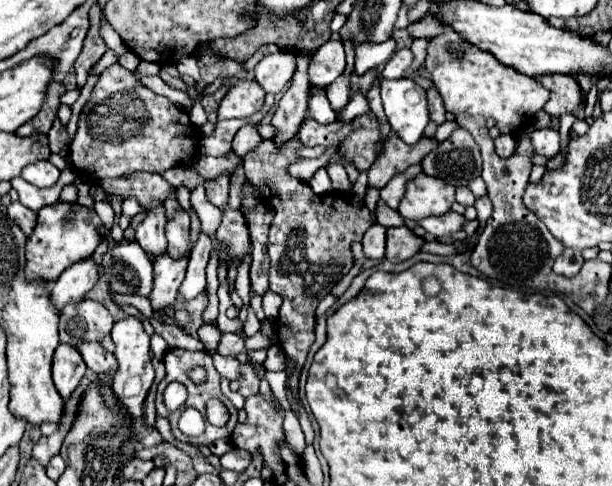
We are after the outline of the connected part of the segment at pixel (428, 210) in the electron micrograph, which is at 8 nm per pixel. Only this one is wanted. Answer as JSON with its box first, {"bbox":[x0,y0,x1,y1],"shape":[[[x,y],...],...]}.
{"bbox":[398,172,454,220],"shape":[[[420,172],[416,178],[406,182],[406,192],[398,212],[410,220],[422,220],[428,216],[446,214],[452,204],[454,186]]]}

